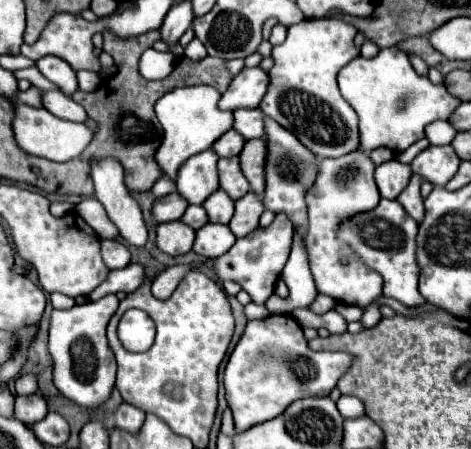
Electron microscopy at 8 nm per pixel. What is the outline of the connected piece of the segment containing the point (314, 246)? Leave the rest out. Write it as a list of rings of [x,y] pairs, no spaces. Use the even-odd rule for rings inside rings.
[[[354,150],[350,154],[344,154],[340,158],[324,158],[320,162],[318,180],[314,182],[314,188],[308,192],[308,216],[310,216],[310,228],[306,238],[306,248],[310,256],[312,276],[316,282],[316,288],[320,294],[326,294],[342,304],[354,304],[354,306],[368,306],[374,298],[382,292],[382,280],[376,276],[376,272],[368,272],[364,264],[358,260],[348,262],[346,266],[340,264],[342,256],[350,256],[352,250],[338,240],[336,232],[344,218],[354,216],[356,212],[372,210],[380,202],[378,188],[374,184],[374,164],[368,158],[368,154]]]

